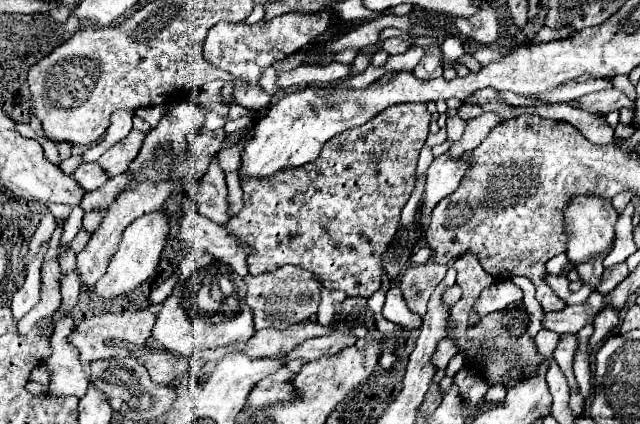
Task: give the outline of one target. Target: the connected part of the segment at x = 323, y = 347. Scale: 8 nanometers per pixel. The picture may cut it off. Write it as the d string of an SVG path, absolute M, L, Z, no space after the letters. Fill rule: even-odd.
M334 333L334 335L318 337L318 339L308 339L302 345L298 345L290 355L286 355L284 363L292 361L292 359L300 359L302 363L308 363L308 361L320 359L324 355L334 355L344 345L354 345L356 341L355 335L342 335L342 333Z

